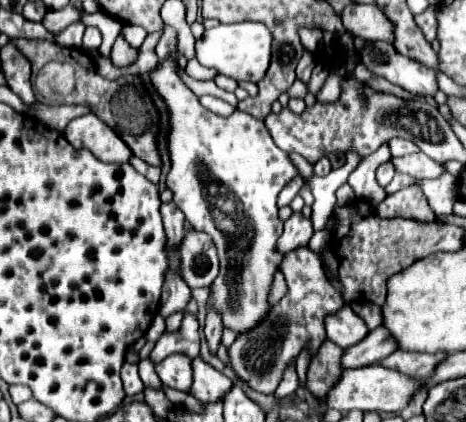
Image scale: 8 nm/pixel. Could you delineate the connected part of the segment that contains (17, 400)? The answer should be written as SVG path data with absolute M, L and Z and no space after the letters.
M16 384L16 386L10 386L10 396L12 396L14 404L22 404L22 402L26 402L26 400L32 398L32 390L28 386Z

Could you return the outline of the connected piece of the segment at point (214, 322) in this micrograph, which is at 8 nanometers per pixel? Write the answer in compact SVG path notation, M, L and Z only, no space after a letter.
M210 308L208 316L206 316L206 328L204 328L210 352L218 350L218 344L220 344L220 338L222 338L222 328L224 328L224 324L222 324L220 314L214 308Z

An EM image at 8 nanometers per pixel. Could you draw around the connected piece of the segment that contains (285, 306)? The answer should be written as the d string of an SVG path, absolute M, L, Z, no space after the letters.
M298 248L296 252L290 252L282 260L280 272L284 274L288 286L286 296L278 304L270 306L270 312L264 316L264 320L250 328L250 332L238 334L234 344L228 348L232 370L252 390L262 394L274 394L284 370L290 366L290 362L296 362L304 348L310 352L310 356L316 356L318 348L326 340L324 318L338 312L338 308L344 304L340 292L334 290L324 276L322 260L310 248Z

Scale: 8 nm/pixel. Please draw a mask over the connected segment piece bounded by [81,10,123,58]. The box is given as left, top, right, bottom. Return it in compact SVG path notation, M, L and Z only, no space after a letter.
M102 10L94 14L88 14L82 11L81 21L86 26L94 26L100 30L102 33L103 42L98 49L98 52L100 56L109 58L114 41L123 27L123 22L112 18Z

